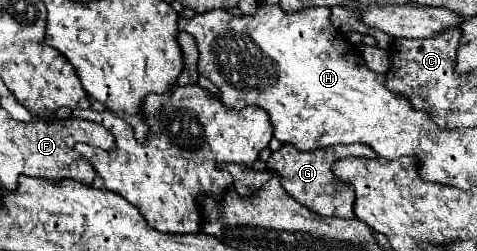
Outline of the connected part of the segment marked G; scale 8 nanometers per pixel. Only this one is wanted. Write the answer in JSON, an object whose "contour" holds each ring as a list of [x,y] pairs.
{"contour":[[[284,144],[280,150],[272,152],[266,166],[278,172],[282,188],[302,206],[314,210],[320,216],[330,218],[354,218],[352,210],[352,186],[346,182],[340,182],[334,172],[332,164],[342,158],[376,158],[374,150],[366,144],[350,144],[350,146],[328,146],[318,148],[314,152],[298,152],[294,146]]]}

